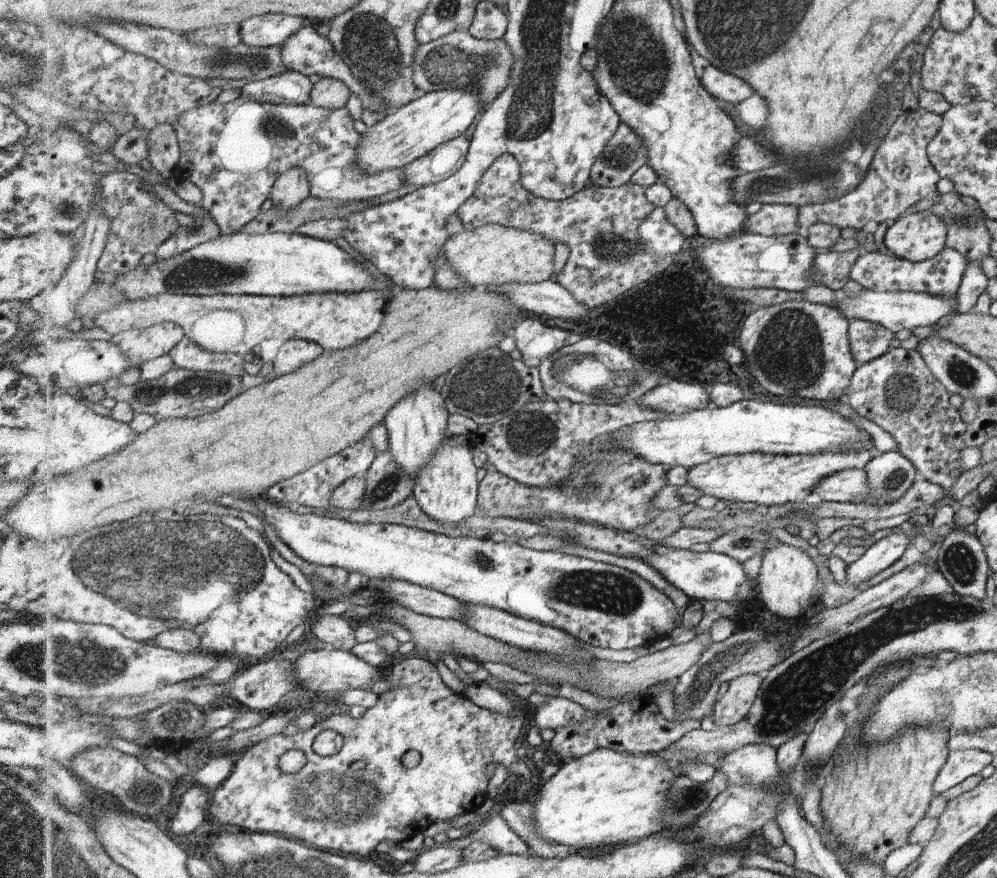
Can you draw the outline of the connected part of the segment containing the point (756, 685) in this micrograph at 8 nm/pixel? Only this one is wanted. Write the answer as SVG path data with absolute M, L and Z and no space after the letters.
M753 673L733 679L725 696L714 706L714 714L711 716L714 726L737 726L738 722L749 714L763 681L763 676Z

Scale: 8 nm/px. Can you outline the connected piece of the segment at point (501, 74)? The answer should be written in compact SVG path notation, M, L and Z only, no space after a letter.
M455 31L443 38L433 40L433 42L421 43L419 50L415 52L414 82L418 88L425 93L451 89L465 89L476 92L481 96L481 104L493 104L509 86L511 80L511 70L515 64L513 50L504 38L501 40L479 40L470 31Z

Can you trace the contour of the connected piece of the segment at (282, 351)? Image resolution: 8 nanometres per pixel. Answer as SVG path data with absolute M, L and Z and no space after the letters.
M291 340L280 346L273 361L273 372L277 377L298 372L299 368L318 360L326 349L315 342Z

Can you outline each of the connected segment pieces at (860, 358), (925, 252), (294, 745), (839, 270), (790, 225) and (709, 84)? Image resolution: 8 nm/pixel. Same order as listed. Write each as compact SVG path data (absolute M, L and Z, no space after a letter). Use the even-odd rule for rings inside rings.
M867 320L850 324L851 352L859 366L887 354L889 342L894 338L885 326Z
M926 210L898 218L886 228L884 240L891 254L919 263L943 250L946 228L940 218Z
M409 655L397 663L385 679L391 688L381 693L379 702L362 716L353 718L347 712L327 712L307 731L291 736L272 736L246 749L235 761L229 778L212 793L208 818L251 833L275 832L291 836L293 840L303 840L303 844L327 848L327 851L375 858L378 854L375 848L385 840L399 844L435 822L451 820L471 810L482 812L488 805L489 778L485 770L489 764L497 763L509 770L510 765L519 760L529 763L526 756L521 759L517 756L518 747L515 746L522 742L521 730L527 705L510 689L516 682L503 682L496 678L498 685L494 686L495 690L513 702L513 714L503 716L475 704L465 693L452 692L439 675L432 657ZM329 728L345 736L345 746L335 756L319 756L313 750L313 740ZM291 750L302 750L307 755L305 768L297 774L285 774L279 766L283 754ZM409 750L420 754L420 761L413 768L403 764L403 756Z
M859 247L847 252L820 251L813 266L815 282L840 293L840 288L843 288L851 279L850 274L855 262L862 253Z
M779 203L762 205L759 211L749 215L749 220L745 222L745 230L747 230L747 233L759 233L767 236L797 233L801 228L799 226L799 209L796 205Z
M711 64L704 68L700 80L707 92L715 98L735 105L745 102L756 93L755 88L745 78L725 72Z

